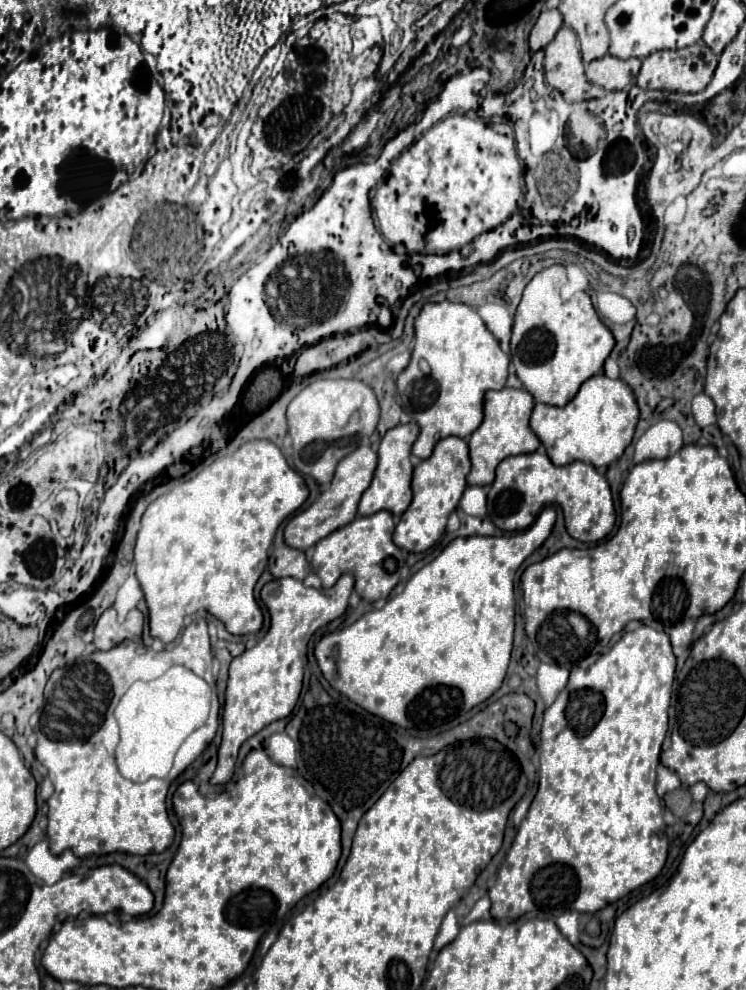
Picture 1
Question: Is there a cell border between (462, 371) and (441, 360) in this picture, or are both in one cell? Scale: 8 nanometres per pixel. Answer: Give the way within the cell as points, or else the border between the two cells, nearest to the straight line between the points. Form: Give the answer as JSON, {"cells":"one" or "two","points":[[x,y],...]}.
{"cells":"one","points":[[452,367]]}

